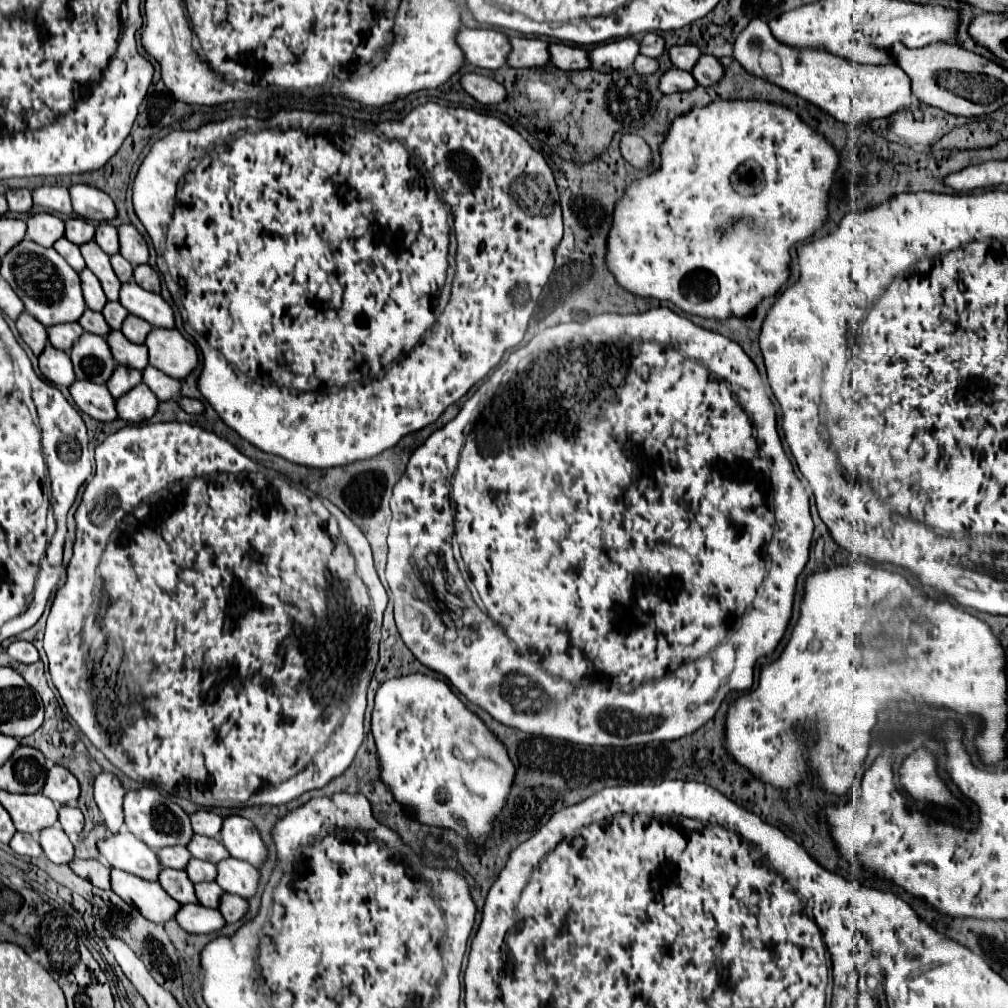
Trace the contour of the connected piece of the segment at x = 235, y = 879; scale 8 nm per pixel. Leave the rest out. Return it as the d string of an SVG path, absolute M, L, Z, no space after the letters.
M228 857L228 859L222 859L216 865L216 869L218 869L216 883L224 891L240 895L244 899L248 899L248 897L252 897L256 893L258 871L250 863L234 859L234 857Z

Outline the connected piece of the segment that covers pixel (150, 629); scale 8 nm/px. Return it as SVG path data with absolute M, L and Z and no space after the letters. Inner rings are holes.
M170 421L170 423L154 423L154 425L144 425L144 427L142 427L142 425L140 425L140 427L124 427L124 429L120 429L120 431L116 431L116 433L112 433L112 435L108 435L108 437L106 437L106 441L104 441L104 443L100 443L100 445L98 445L98 447L96 447L96 473L94 473L94 479L92 479L92 481L90 481L90 483L88 483L88 487L86 487L86 489L84 489L84 497L82 497L82 503L80 503L80 507L78 507L78 511L76 511L76 525L78 525L78 535L76 535L76 543L74 543L74 555L72 555L72 559L70 559L70 563L68 563L68 579L66 579L66 583L64 583L64 587L61 587L61 588L60 588L60 589L58 589L58 593L56 593L56 599L54 599L54 603L52 603L52 609L50 609L50 615L48 615L48 621L46 621L46 635L44 635L44 651L46 651L46 655L48 655L48 661L50 661L50 675L52 675L52 683L54 683L54 685L56 685L56 689L58 689L58 693L60 693L60 697L62 697L62 701L64 701L64 705L66 705L66 709L68 709L68 715L70 715L70 717L72 717L72 719L74 719L74 721L76 721L76 725L78 725L78 727L80 727L80 729L82 729L82 733L84 733L84 735L86 735L86 737L88 737L88 739L90 739L90 741L92 741L92 743L94 743L94 745L96 745L96 749L100 749L100 751L102 751L102 753L104 753L104 755L106 755L106 757L108 757L108 761L110 761L110 763L114 763L114 765L116 765L116 767L120 767L120 769L122 769L122 773L126 773L126 775L130 775L130 777L136 777L136 779L142 779L142 781L144 781L144 783L148 783L148 785L154 785L154 787L160 787L160 789L162 789L162 791L166 791L166 793L170 793L170 795L176 795L176 797L182 797L182 799L190 799L190 801L192 801L192 803L196 803L196 805L202 805L202 807L218 807L218 805L222 805L222 803L224 803L224 801L230 801L230 803L240 803L240 805L250 805L250 797L252 797L252 795L254 795L254 793L256 793L256 791L258 791L258 793L256 793L256 799L272 799L272 801L284 801L284 803L290 803L290 801L292 801L292 799L296 799L296 797L300 797L300 795L302 795L302 793L306 793L306 791L312 791L312 789L320 789L320 787L324 787L324 785L326 785L326 783L328 783L328 781L330 781L330 779L334 779L334 777L338 777L338 775L342 775L342 773L344 773L344 771L346 771L346 769L348 769L348 767L350 767L350 763L352 763L352 759L354 759L354 755L356 755L356 751L358 751L358 747L360 747L360 745L362 745L362 742L363 742L363 740L364 740L364 711L366 711L366 706L367 706L367 689L366 689L366 699L364 699L364 697L358 697L358 699L356 699L356 701L354 701L354 703L352 703L352 705L350 705L350 707L348 707L348 713L346 713L346 699L350 699L350 697L352 697L352 687L354 687L354 681L356 681L356 677L358 677L358 675L360 675L360 673L362 673L362 669L364 669L364 663L366 663L366 661L372 661L372 662L376 662L376 661L377 661L377 658L378 658L378 654L379 654L379 644L380 644L380 639L381 639L381 633L380 633L380 631L381 631L381 627L382 627L382 622L383 622L383 613L384 613L384 610L385 610L385 609L386 609L386 603L388 603L388 597L386 597L386 589L384 589L384 587L382 587L382 583L380 583L380 579L378 579L378 575L376 575L376 569L374 569L374 561L372 561L372 551L370 551L370 545L368 545L368 541L366 541L366 537L364 537L364 535L362 535L362 531L360 531L360 529L358 529L358 527L356 527L356 525L354 525L354 523L352 523L352 521L350 521L350 519L348 519L348 517L346 517L346 515L344 515L344 513L340 513L340 509L338 509L338 507L336 507L336 505L332 505L332 503L330 503L330 501L326 501L326 499L324 499L324 498L322 498L322 497L320 497L320 496L318 496L318 497L316 497L316 495L308 495L308 493L304 493L304 491L302 491L302 489L298 489L298 487L296 487L296 485L290 485L290 483L286 483L286 481L284 481L284 479L282 479L282 477L280 477L280 475L274 475L274 477L270 477L270 475L268 475L268 477L266 477L266 473L268 473L268 471L266 471L266 469L260 469L260 471L258 471L258 465L256 465L256 463L254 463L254 461L252 461L252 459L248 459L248 457L246 457L246 455L242 455L242 453L240 453L240 451L238 451L238 449L236 449L236 447L234 447L234 445L230 445L230 443L228 443L228 441L224 441L224 439L220 439L220 437L218 437L218 435L214 435L214 433L212 433L212 431L206 431L206 429L200 429L200 427L196 427L196 425L188 425L188 423L178 423L178 421ZM326 569L328 569L328 570L329 570L329 572L331 572L331 574L332 574L332 576L334 576L334 577L332 577L332 579L330 579L330 583L334 583L334 587L326 587ZM96 603L100 603L100 609L98 609L98 615L96 615L96 619L94 619L94 627L88 627L88 629L112 629L112 637L110 637L110 635L108 635L108 639L104 639L104 637L102 637L102 643L100 643L100 647L98 647L98 649L100 649L100 663L102 663L102 665L100 665L100 667L96 667L96 665L88 665L88 663L84 663L84 661L86 661L86 657L84 657L84 653L82 653L82 649L80 649L80 643L82 643L82 629L86 629L86 615L88 615L88 611L90 611L90 609L92 609L92 607L94 607L94 605L96 605ZM98 719L106 719L106 725L110 725L110 733L114 733L114 743L112 743L112 741L110 741L110 736L109 736L109 734L107 734L107 732L106 732L106 729L104 729L104 727L100 727L100 725L98 725Z

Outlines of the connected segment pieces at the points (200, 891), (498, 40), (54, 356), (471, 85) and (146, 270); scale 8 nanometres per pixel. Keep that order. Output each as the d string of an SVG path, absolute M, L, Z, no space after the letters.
M204 881L204 883L196 883L196 897L198 903L202 903L204 907L218 907L218 899L222 895L222 889L214 883L214 881Z
M460 29L456 35L456 41L464 53L464 59L476 67L500 69L506 65L506 53L510 51L510 43L508 43L508 37L500 31L494 31L494 29Z
M50 343L38 355L38 367L40 367L42 375L54 385L68 387L74 383L74 371L72 371L72 361L70 361L68 353L54 349Z
M476 73L462 75L460 85L464 87L464 91L466 91L468 95L472 95L472 97L474 97L478 103L482 103L482 105L500 103L500 101L504 101L504 97L506 97L504 87L502 87L500 83L496 83L494 79L484 77L484 75L476 75Z
M138 265L138 267L134 267L134 281L142 289L146 289L146 291L154 291L154 293L160 291L158 273L150 265Z

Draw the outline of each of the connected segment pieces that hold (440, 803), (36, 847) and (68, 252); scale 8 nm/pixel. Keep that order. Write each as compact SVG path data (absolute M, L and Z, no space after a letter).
M410 675L380 685L372 711L372 733L380 755L382 781L404 809L414 813L420 823L456 829L460 835L470 835L472 841L482 845L514 781L514 765L508 761L506 747L486 729L482 719L466 709L444 681L426 675Z
M16 833L10 841L10 847L14 853L24 855L24 857L40 857L42 855L40 843L30 833Z
M64 237L58 239L58 241L54 243L54 249L56 249L56 251L70 263L70 267L72 267L74 271L82 271L82 269L86 267L86 265L84 265L84 259L82 259L82 255L80 255L78 245L66 241Z

